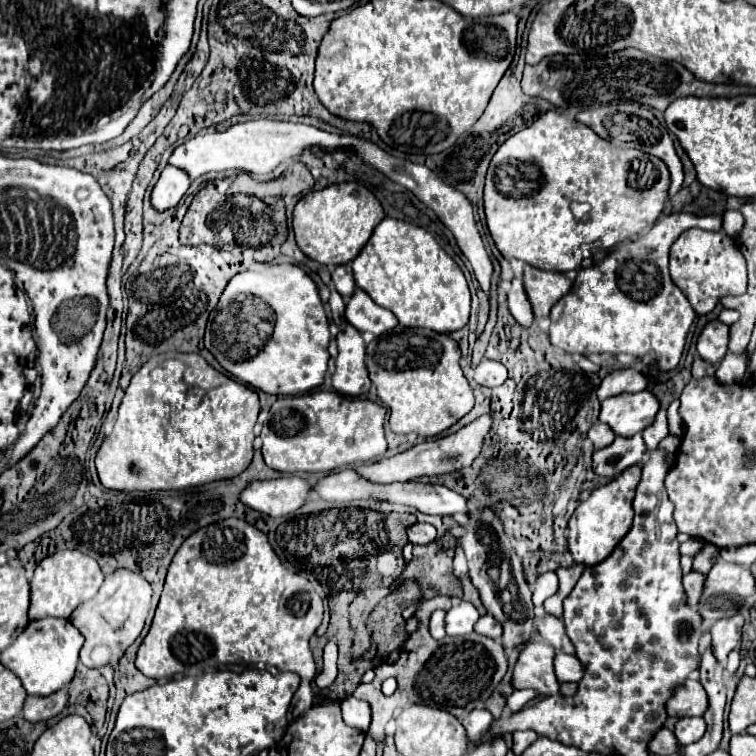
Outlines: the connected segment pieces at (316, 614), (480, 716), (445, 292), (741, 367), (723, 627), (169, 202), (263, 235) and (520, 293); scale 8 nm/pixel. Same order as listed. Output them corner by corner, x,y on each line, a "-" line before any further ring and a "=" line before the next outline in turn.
222,519
222,521
216,521
216,523
210,523
202,529
198,529
198,533
192,533
184,543
182,543
182,549
178,549
178,553
174,555
174,561
170,563
170,573
166,575
166,585
164,585
164,591
162,591
162,597
160,597
160,603
158,603
158,609
156,609
156,615
154,615
154,621
150,625
150,631
148,635
144,637
142,645
138,647
138,655
136,655
136,667
146,675
146,677
152,677
152,679
160,679
160,677
172,677
172,675
202,675
202,673
212,673
216,669
220,669
222,665
228,665
228,663
246,663
246,665
256,665
256,663
266,663
266,665
272,665
280,671
294,671
300,675
300,687
298,691
294,693
292,697
292,705
290,705
290,711
288,711
288,721
294,721
296,717
302,717
312,705
314,705
314,691
310,689
310,683
314,681
316,677
316,661
312,657
312,651
308,647
308,639
312,637
312,633
318,629
318,625
322,623
322,613
324,613
324,601
320,599
320,595
314,591
312,583
304,577
300,577
298,573
292,573
290,569
286,569
282,565
282,561
278,559
278,555
274,553
272,545
268,543
268,537
266,533
262,533
260,529
252,527
250,523
246,523
244,519
=
474,709
474,711
470,711
468,717
462,719
462,725
464,725
470,741
476,741
490,727
490,723
492,723
492,715
486,709
=
386,217
372,233
370,241
364,245
360,255
351,262
354,279
360,289
364,289
380,307
390,309
400,325
404,327
426,327
434,331
458,331
468,325
470,315
470,291
464,273
456,265
456,261
438,245
425,227
404,223
392,217
=
726,353
726,357
720,361
718,369
716,369
716,379
720,383
738,383
744,379
748,369
748,353
=
734,615
734,617
724,617
722,621
716,621
708,629
712,637
712,655
718,659
718,663
726,663
728,653
740,643
742,625
744,625
744,617
=
166,165
156,187
152,189
152,205
158,211
166,211
170,207
176,207
180,197
188,191
192,185
192,179
182,173
182,169
174,169
172,165
=
208,183
204,189
200,189
192,205
188,207
182,227
180,227
180,241
182,245
246,245
246,247
266,247
272,243
284,243
288,237
286,227
286,207
284,201
276,201
274,205
266,205
262,199
254,195
222,195
216,191
212,183
=
514,279
512,281
512,289
508,291
508,309
510,309
510,315
522,327
530,327
532,325
532,321
534,321
532,305
530,305
526,293
524,293
524,287
522,287
520,279

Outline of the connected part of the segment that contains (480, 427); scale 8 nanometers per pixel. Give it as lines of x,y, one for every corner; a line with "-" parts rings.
482,415
476,421
472,421
470,425
462,427
454,435
446,435
446,437
440,437
440,439
434,439
434,441
420,443
420,445
416,445
416,447
412,447
412,449
408,449
404,453
398,453
398,455
394,455
390,459
382,459
382,461
376,461
376,463
370,463
370,465
360,465
360,467
356,467
356,471
364,479
374,481
374,483
412,481
412,479
426,477
426,475
444,475
444,473
458,471
462,467
472,465
472,461
478,457
480,445
484,441
484,437
488,435
490,425
492,425
490,415

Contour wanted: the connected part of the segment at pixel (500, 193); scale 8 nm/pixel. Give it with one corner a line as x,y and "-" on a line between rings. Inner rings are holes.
548,111
530,127
512,135
492,157
484,187
486,223
498,251
506,259
520,259
538,269
566,273
580,269
580,263
586,257
592,257
596,251
610,249
614,243
640,233
648,225
654,225
664,211
668,187
670,173
658,157
636,149
614,147
606,139
600,139
584,123
570,121
558,111
-
572,201
590,203
592,211
586,217
576,219
570,211

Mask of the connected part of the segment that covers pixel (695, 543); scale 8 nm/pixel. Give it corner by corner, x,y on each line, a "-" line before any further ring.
690,537
688,541
680,545
679,551
681,555
694,555
702,548
703,544
704,541
702,541
702,539
698,539
698,537

